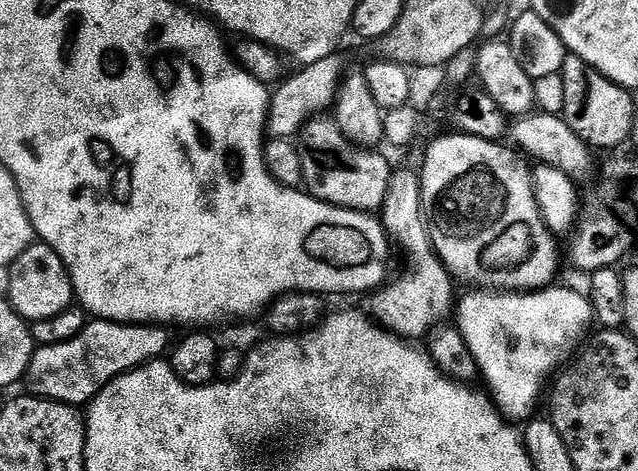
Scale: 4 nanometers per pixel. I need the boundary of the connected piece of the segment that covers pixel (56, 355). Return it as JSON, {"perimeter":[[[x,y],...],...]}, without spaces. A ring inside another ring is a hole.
{"perimeter":[[[94,319],[87,322],[82,332],[72,337],[72,341],[38,347],[30,362],[28,383],[34,386],[31,387],[33,394],[43,399],[81,408],[81,403],[82,406],[90,404],[112,380],[135,371],[137,367],[161,360],[171,346],[170,335],[166,331],[169,330],[162,325],[111,323],[109,319]]]}

